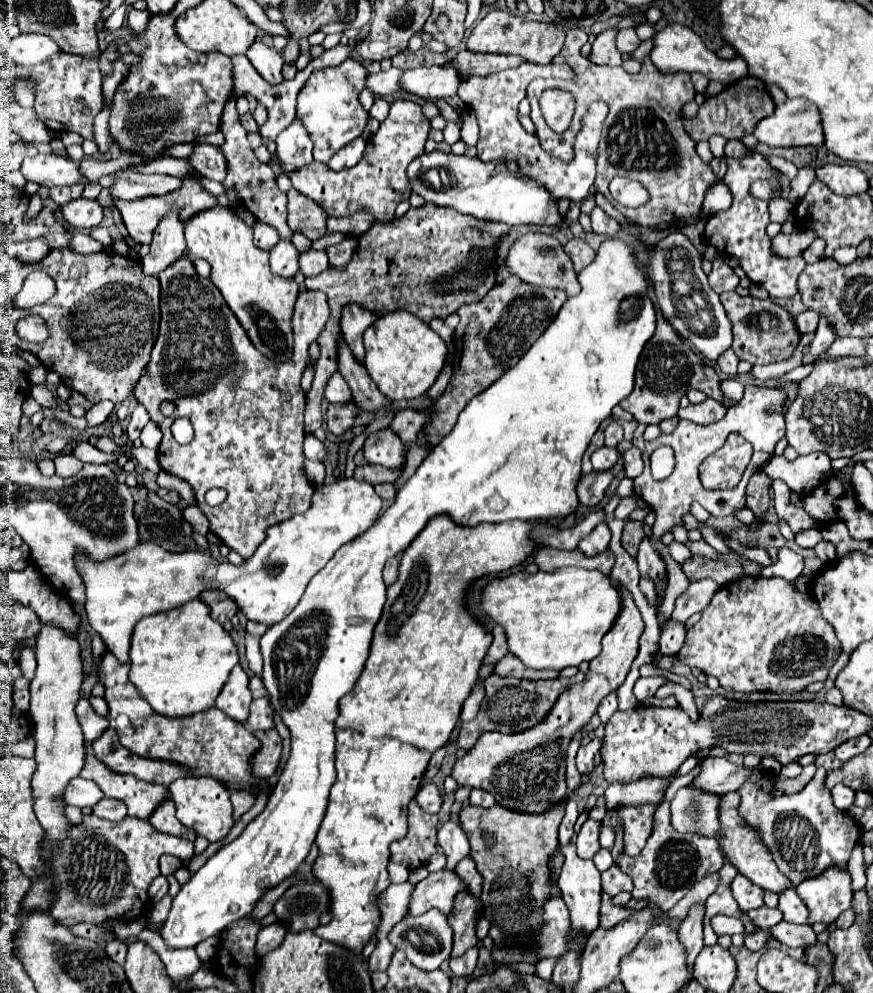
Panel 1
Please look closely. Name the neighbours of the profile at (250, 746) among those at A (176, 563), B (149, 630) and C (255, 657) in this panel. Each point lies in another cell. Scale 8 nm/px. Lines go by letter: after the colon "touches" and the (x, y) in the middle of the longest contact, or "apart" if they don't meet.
A: touches (116, 657)
B: touches (151, 706)
C: apart

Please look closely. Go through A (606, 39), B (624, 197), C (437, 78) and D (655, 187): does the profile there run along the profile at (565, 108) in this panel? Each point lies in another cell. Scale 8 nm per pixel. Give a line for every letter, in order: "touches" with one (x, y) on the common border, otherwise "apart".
A: apart
B: apart
C: apart
D: touches (555, 88)

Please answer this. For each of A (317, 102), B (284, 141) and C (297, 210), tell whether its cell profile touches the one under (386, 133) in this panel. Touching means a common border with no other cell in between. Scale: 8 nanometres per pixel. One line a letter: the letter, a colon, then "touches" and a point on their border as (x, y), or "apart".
A: touches (319, 161)
B: touches (300, 167)
C: touches (312, 200)

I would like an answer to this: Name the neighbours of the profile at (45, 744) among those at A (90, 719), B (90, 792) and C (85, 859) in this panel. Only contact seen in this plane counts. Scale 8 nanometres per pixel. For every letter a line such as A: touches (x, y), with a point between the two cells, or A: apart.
A: touches (79, 720)
B: touches (65, 788)
C: touches (60, 844)

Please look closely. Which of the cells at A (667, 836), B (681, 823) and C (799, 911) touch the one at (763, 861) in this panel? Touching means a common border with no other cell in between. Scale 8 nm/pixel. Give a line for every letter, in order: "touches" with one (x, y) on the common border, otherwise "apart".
A: touches (721, 850)
B: touches (718, 818)
C: touches (784, 889)

